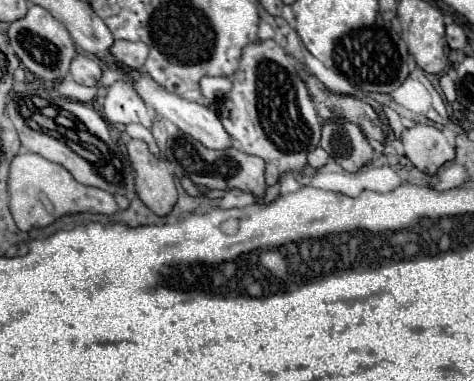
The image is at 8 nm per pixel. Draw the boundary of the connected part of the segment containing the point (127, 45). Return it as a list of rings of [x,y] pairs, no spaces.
[[[114,41],[114,45],[110,47],[110,53],[114,59],[118,59],[120,63],[128,65],[128,67],[134,67],[134,69],[140,69],[148,57],[148,45],[142,43],[142,41]]]

